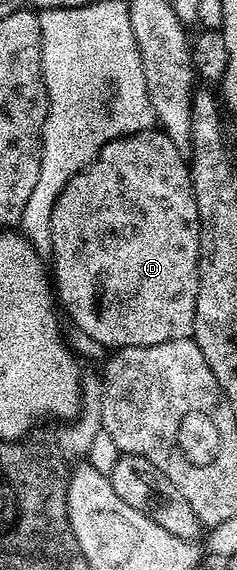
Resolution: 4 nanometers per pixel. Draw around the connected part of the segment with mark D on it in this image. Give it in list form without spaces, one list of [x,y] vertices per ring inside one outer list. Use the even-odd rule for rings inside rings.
[[[162,130],[135,132],[132,136],[122,136],[120,140],[109,142],[101,149],[98,158],[88,168],[84,168],[67,183],[53,208],[49,264],[53,269],[53,292],[65,316],[65,311],[67,311],[68,318],[72,320],[70,323],[74,327],[80,328],[89,338],[93,338],[93,342],[103,345],[104,349],[118,350],[133,346],[157,346],[161,342],[185,340],[191,336],[193,314],[197,310],[197,290],[199,289],[197,202],[193,198],[188,161],[181,149]]]

